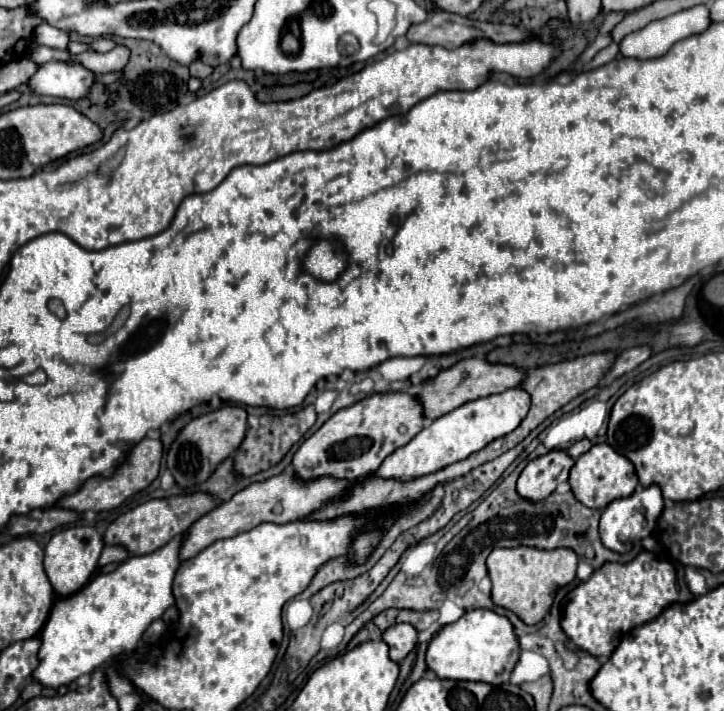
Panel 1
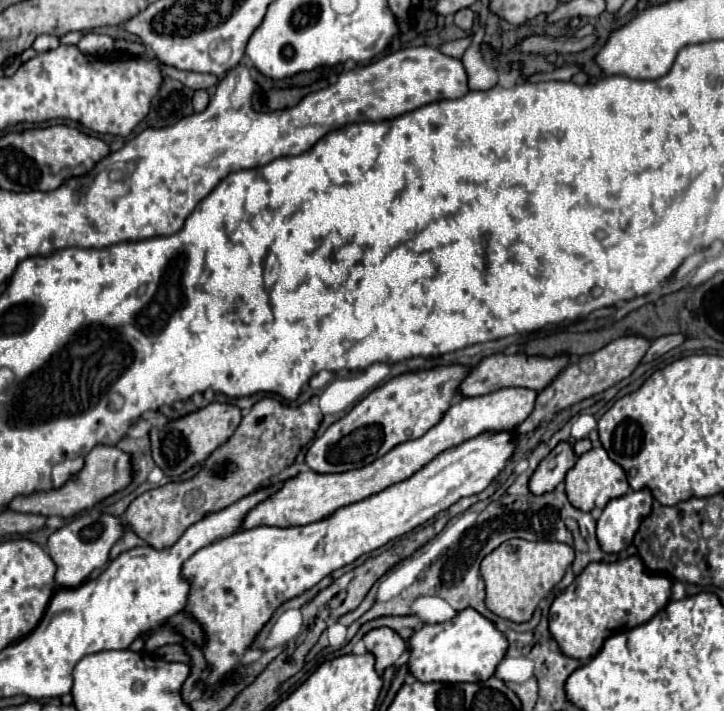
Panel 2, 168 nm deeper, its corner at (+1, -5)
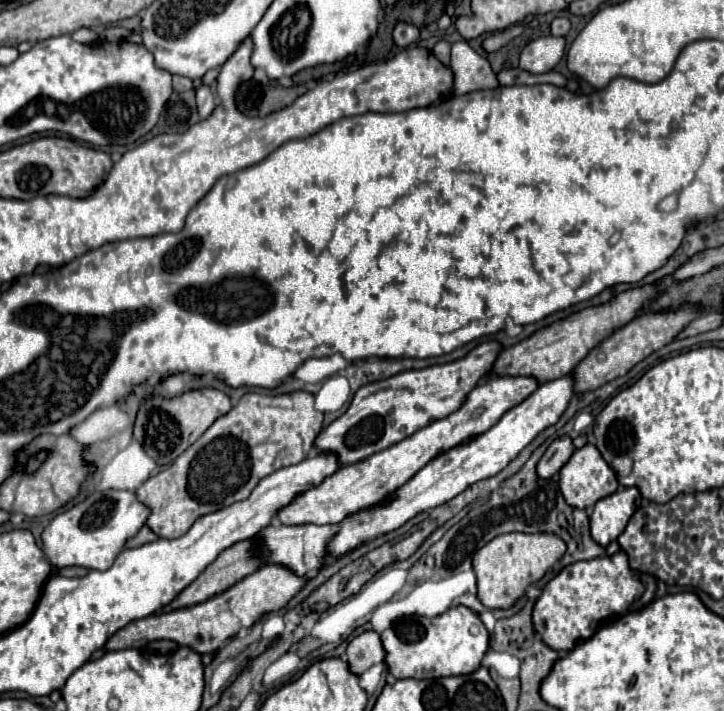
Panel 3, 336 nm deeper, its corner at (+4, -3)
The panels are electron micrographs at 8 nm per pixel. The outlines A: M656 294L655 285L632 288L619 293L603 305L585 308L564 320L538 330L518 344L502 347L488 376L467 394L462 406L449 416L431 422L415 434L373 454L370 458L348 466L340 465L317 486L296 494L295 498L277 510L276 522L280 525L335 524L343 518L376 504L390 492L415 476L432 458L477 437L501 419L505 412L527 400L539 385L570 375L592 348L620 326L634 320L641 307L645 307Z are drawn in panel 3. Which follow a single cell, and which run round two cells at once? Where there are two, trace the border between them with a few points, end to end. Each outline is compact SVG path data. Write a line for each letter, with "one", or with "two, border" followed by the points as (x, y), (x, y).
A: two, border (488, 376), (525, 375), (533, 377), (540, 384)

